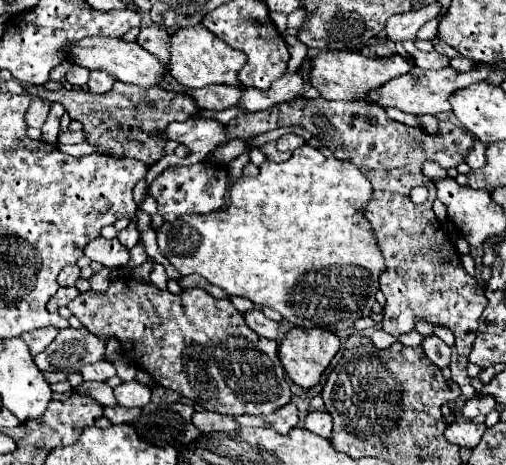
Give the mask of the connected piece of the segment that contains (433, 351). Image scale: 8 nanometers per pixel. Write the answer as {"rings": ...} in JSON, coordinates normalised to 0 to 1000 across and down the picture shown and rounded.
{"rings":[[[844,720],[832,738],[832,751],[840,755],[840,763],[860,781],[868,785],[872,794],[875,789],[887,789],[887,772],[891,772],[891,746],[879,742],[864,720]]]}

